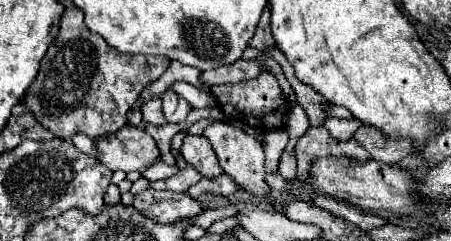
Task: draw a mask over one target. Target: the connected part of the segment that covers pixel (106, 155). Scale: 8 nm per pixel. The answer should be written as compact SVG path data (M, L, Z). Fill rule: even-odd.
M124 126L120 132L96 140L96 146L102 152L98 156L100 164L110 170L146 172L162 162L162 152L156 140L140 126Z

